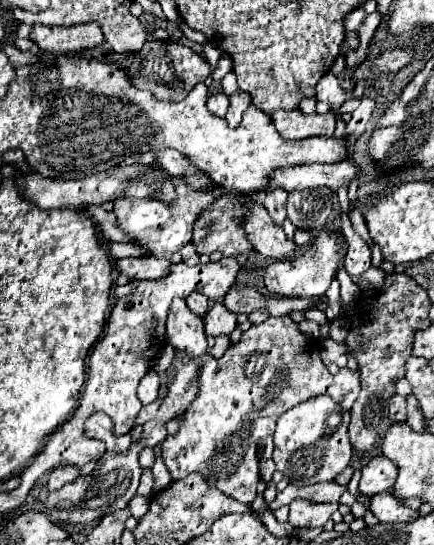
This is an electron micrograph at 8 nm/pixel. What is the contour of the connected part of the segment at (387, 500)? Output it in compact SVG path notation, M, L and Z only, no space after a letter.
M390 492L378 494L370 500L370 510L380 522L414 522L418 518L416 510L402 506Z

